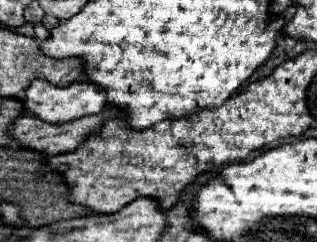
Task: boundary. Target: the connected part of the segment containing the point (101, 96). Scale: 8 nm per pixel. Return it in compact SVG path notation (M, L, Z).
M34 80L26 88L26 92L22 96L22 104L24 104L26 114L30 114L30 116L36 116L50 124L62 124L62 122L70 122L70 120L76 120L82 116L100 114L106 106L106 92L92 82L74 82L66 88L58 88L58 86L52 86L50 82Z

